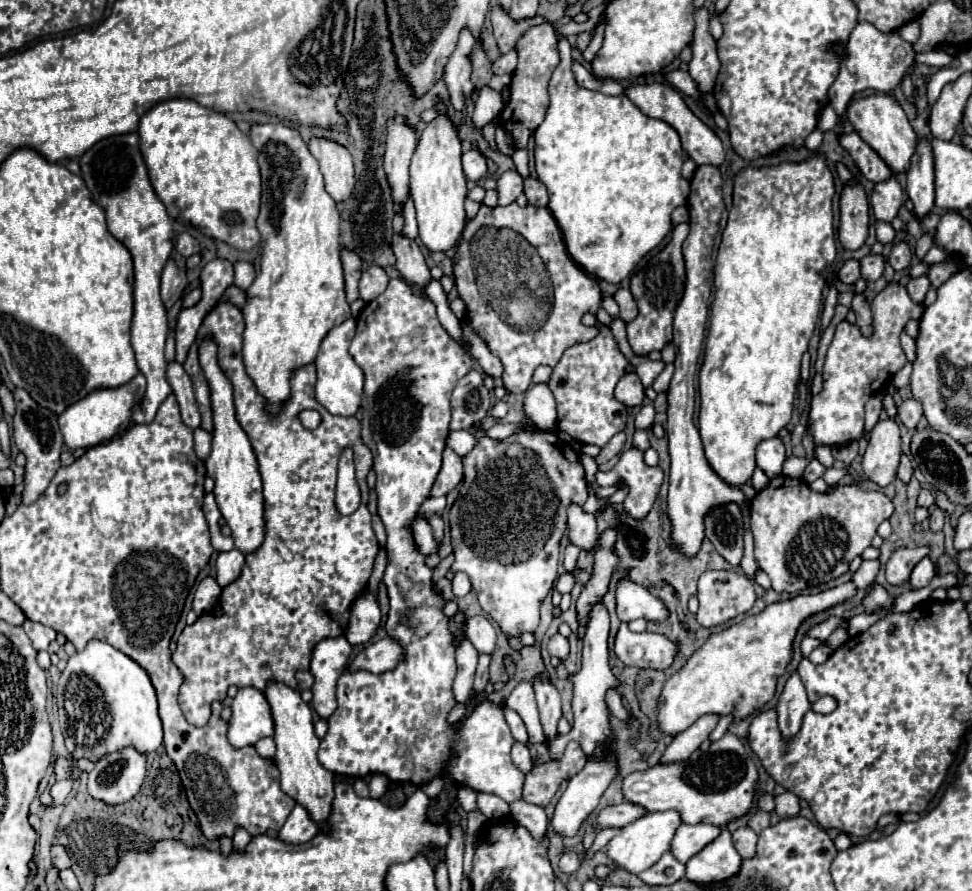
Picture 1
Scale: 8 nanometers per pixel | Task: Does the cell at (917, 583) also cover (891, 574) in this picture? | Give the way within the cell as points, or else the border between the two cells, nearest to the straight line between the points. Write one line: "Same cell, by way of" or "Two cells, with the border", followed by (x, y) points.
Two cells, with the border (908, 583), (908, 581), (910, 580), (910, 575), (914, 570), (914, 567), (916, 567), (916, 565), (924, 557), (928, 556)

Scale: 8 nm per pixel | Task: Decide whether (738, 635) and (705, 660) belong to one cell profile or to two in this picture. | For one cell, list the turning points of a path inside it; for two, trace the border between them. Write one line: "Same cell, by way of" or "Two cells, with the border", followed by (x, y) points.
Same cell, by way of (740, 641), (730, 653)

